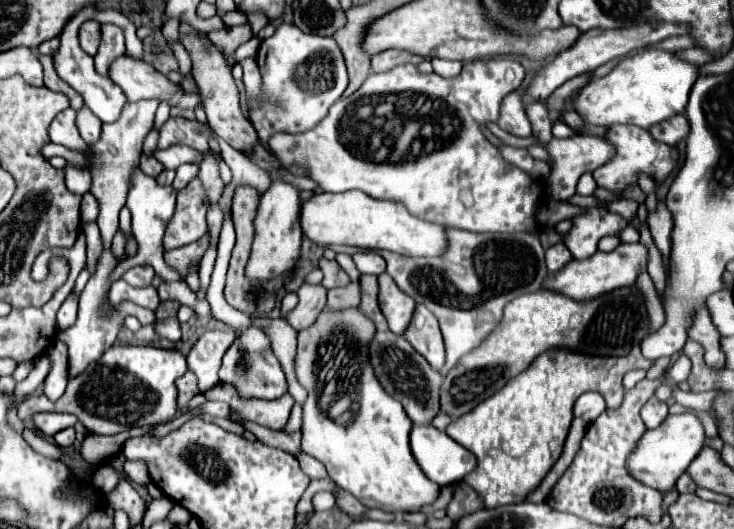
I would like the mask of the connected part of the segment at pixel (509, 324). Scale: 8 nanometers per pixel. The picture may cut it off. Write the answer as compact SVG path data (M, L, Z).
M636 285L620 287L620 289L614 289L610 293L598 295L588 301L574 301L550 289L540 289L536 293L520 295L518 299L510 301L504 307L502 323L484 339L484 343L472 353L464 355L460 363L446 375L442 383L442 391L440 391L440 407L450 417L462 417L464 413L472 411L484 399L498 393L510 379L526 371L532 365L532 361L546 351L568 349L568 351L592 355L592 357L624 357L630 353L630 347L642 343L648 331L650 331L650 319L648 319L648 311L644 305L644 295Z

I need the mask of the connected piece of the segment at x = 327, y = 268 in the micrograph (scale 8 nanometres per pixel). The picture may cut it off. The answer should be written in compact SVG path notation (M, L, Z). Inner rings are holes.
M322 259L322 261L320 261L320 269L324 271L322 285L324 285L326 289L332 289L332 287L346 287L346 285L350 283L346 271L342 271L342 267L340 267L336 261Z

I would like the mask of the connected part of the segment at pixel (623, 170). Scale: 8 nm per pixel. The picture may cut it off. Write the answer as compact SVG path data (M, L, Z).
M612 125L610 131L606 133L606 139L616 147L616 155L610 163L606 163L604 167L598 167L598 171L594 171L592 175L598 183L598 187L604 187L604 189L614 191L614 193L622 193L626 189L626 185L636 183L636 173L638 171L644 171L644 173L652 175L654 181L666 179L668 173L674 169L676 159L678 159L678 151L674 147L650 139L650 133L646 129L640 129L640 127Z

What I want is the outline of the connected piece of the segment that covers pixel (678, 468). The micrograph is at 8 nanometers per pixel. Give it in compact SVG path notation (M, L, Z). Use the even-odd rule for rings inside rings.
M694 413L668 415L660 427L650 429L640 437L634 453L628 457L628 471L644 485L658 491L668 491L674 487L676 479L686 471L692 459L700 453L704 439L704 425Z

